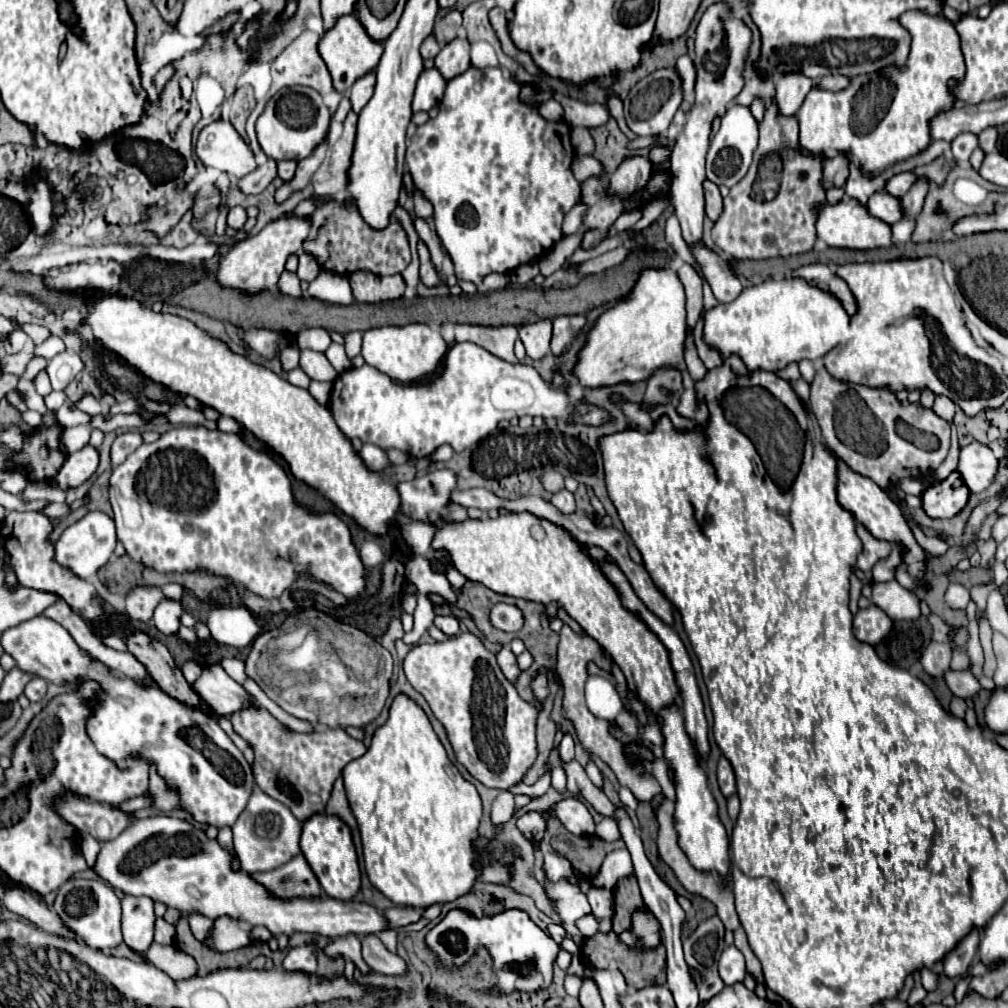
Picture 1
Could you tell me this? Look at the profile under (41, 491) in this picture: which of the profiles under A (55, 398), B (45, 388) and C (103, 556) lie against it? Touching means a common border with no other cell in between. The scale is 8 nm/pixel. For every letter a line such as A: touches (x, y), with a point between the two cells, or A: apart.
A: apart
B: apart
C: apart

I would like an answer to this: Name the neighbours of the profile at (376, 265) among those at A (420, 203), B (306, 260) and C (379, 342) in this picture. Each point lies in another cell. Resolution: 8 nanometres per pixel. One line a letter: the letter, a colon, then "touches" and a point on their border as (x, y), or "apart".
A: apart
B: touches (313, 257)
C: apart

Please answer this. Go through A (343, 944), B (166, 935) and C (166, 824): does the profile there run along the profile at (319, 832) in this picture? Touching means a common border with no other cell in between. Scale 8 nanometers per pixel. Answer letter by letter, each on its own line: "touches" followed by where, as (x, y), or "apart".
A: apart
B: apart
C: touches (337, 898)

